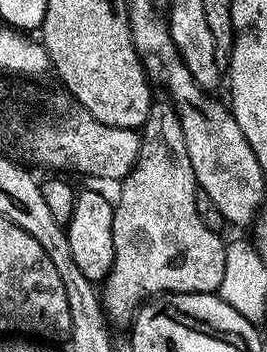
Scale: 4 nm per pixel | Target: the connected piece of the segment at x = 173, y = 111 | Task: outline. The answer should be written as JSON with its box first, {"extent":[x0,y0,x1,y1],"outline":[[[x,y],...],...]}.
{"extent":[101,98,225,325],"outline":[[[156,98],[149,109],[149,117],[145,117],[141,128],[141,149],[139,150],[139,159],[135,162],[135,168],[121,180],[118,184],[119,199],[115,203],[115,212],[113,213],[113,245],[115,246],[115,260],[111,266],[111,272],[107,274],[105,282],[101,287],[101,298],[103,301],[103,309],[107,312],[108,320],[112,324],[124,323],[124,325],[132,322],[133,316],[139,310],[141,304],[148,297],[170,293],[172,295],[209,295],[218,292],[222,285],[222,278],[225,274],[225,239],[224,236],[217,231],[210,231],[205,225],[205,221],[201,221],[201,217],[197,217],[197,205],[195,204],[195,193],[197,184],[195,174],[193,173],[193,165],[189,165],[189,153],[187,146],[183,140],[183,130],[181,129],[181,121],[179,113],[170,98]]]}

